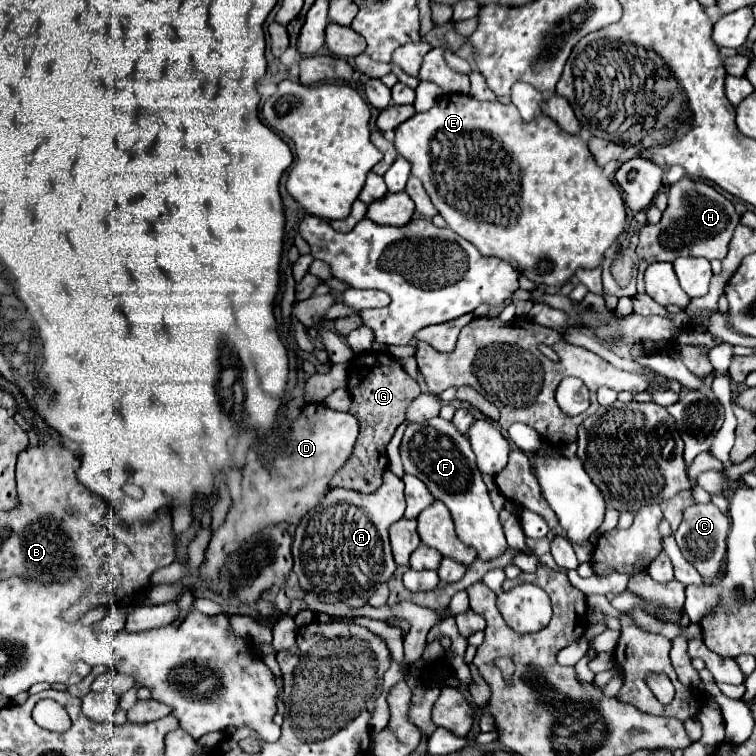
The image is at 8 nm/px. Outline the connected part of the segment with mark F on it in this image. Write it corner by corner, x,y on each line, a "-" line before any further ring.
434,417
428,423
408,425
400,443
400,455
404,471
422,479
434,499
442,501
450,509
458,537
474,547
482,561
496,559
508,549
498,511
488,497
488,489
476,467
470,441
460,431
456,431
452,423

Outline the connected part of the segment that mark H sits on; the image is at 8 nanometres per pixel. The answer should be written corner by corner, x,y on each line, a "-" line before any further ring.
682,177
678,183
670,187
668,207
656,225
644,225
640,229
640,243
636,247
640,267
638,267
638,293
644,293
644,271
648,265
656,261
674,261
678,257
704,257
724,259
728,253
728,243
736,225
740,223
740,215
734,211
732,201
720,195
712,185
692,181
690,177

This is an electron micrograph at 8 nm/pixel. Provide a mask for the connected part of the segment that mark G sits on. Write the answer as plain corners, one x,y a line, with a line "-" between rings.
386,353
356,355
352,359
348,391
352,395
352,407
348,413
356,415
360,423
360,435
354,443
354,451
350,459
332,477
330,489
342,487
342,489
356,489
360,493
374,493
382,485
382,475
388,465
386,445
392,439
400,421
404,419
406,407
422,391
420,391
420,385
396,363
396,359

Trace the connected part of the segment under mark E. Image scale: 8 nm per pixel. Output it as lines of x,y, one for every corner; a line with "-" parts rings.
452,93
430,111
404,121
396,129
394,145
412,163
412,175
424,183
434,207
454,233
470,241
482,255
512,263
534,283
562,285
578,267
602,265
604,251
624,231
626,209
618,187
592,159
586,141
562,131
544,113
526,123
512,103
478,101

